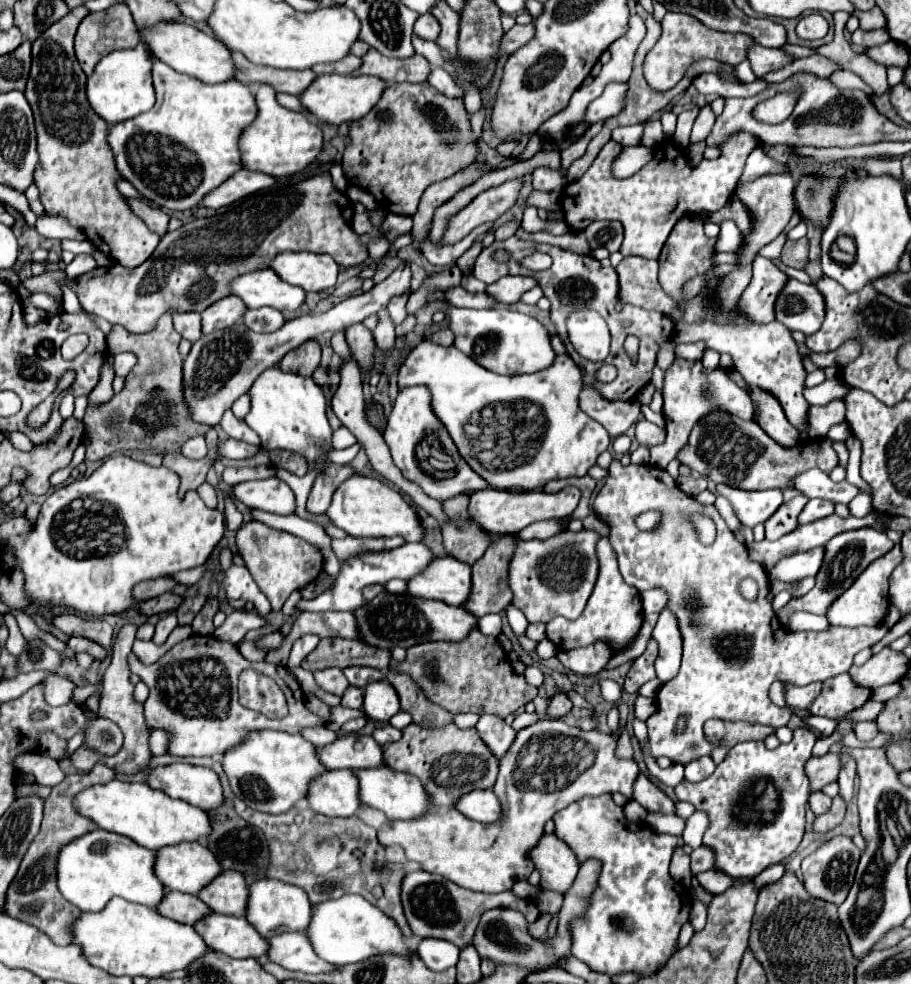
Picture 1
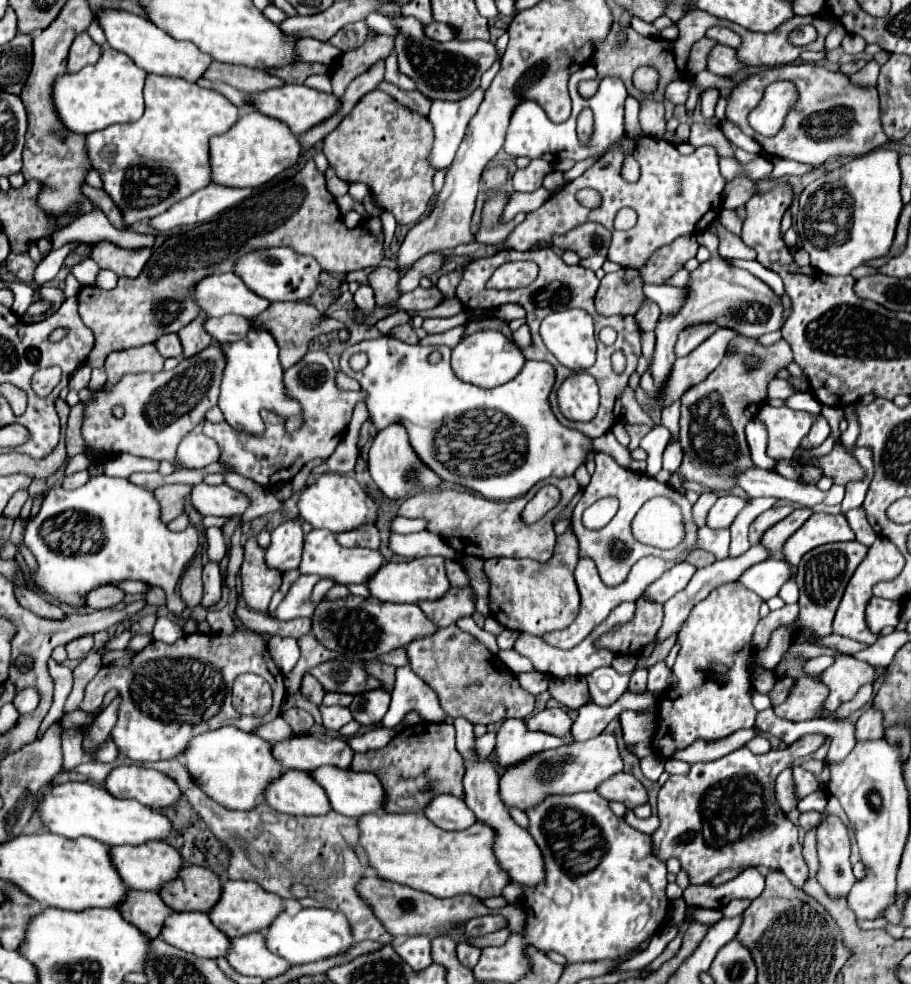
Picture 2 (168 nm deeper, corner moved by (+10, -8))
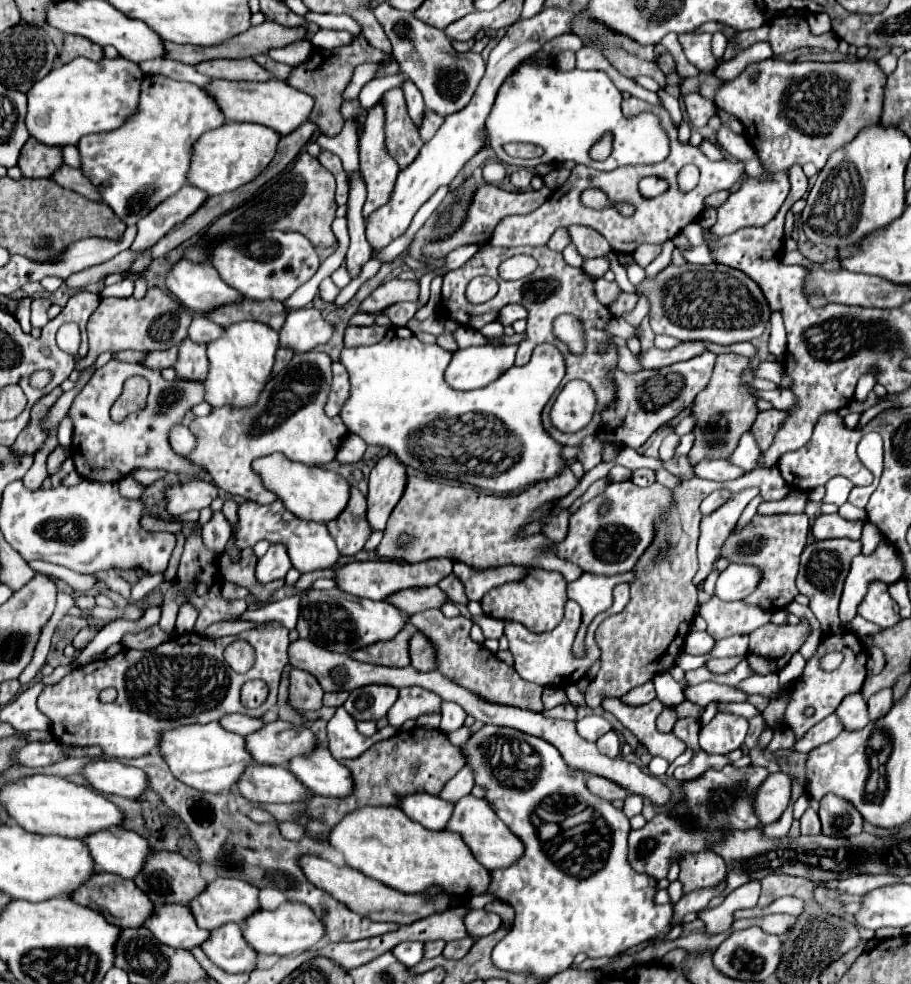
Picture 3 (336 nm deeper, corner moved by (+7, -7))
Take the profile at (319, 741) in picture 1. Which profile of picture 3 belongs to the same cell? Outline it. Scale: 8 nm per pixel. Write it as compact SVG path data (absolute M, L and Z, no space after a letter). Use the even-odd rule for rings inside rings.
M227 715L219 721L227 731L233 731L233 733L241 733L243 737L249 735L249 733L255 733L257 729L263 729L265 727L265 721L261 719L253 719L249 715Z

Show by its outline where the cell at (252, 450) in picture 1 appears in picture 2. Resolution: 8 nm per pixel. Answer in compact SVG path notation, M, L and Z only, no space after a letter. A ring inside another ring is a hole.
M190 432L178 446L178 464L174 466L174 470L204 468L212 462L218 462L218 458L220 450L212 438L206 438L202 432Z

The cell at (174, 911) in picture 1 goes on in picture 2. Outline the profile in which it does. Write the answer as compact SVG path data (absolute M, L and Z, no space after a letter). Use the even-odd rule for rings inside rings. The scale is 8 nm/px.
M128 890L124 900L128 902L116 906L122 918L138 926L138 930L142 930L146 936L158 936L162 922L170 916L170 910L166 904L162 904L162 898L158 898L156 892Z

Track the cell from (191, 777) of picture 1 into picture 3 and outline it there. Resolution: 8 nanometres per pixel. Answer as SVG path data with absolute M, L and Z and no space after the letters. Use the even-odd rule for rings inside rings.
M115 759L91 761L83 769L83 777L89 781L93 789L105 795L137 799L149 791L149 781L141 769L123 765Z

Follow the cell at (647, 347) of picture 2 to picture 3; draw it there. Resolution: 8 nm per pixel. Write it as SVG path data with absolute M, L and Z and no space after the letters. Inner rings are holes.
M615 317L615 319L609 323L607 331L609 331L611 335L615 335L615 337L623 339L623 341L627 341L627 339L635 337L635 329L633 329L633 327L631 327L627 321L623 321L621 317Z

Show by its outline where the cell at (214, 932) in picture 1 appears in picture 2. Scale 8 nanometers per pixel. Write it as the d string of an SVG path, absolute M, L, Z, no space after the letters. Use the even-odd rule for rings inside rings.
M172 912L160 932L162 940L204 958L226 956L228 936L218 932L204 912Z

